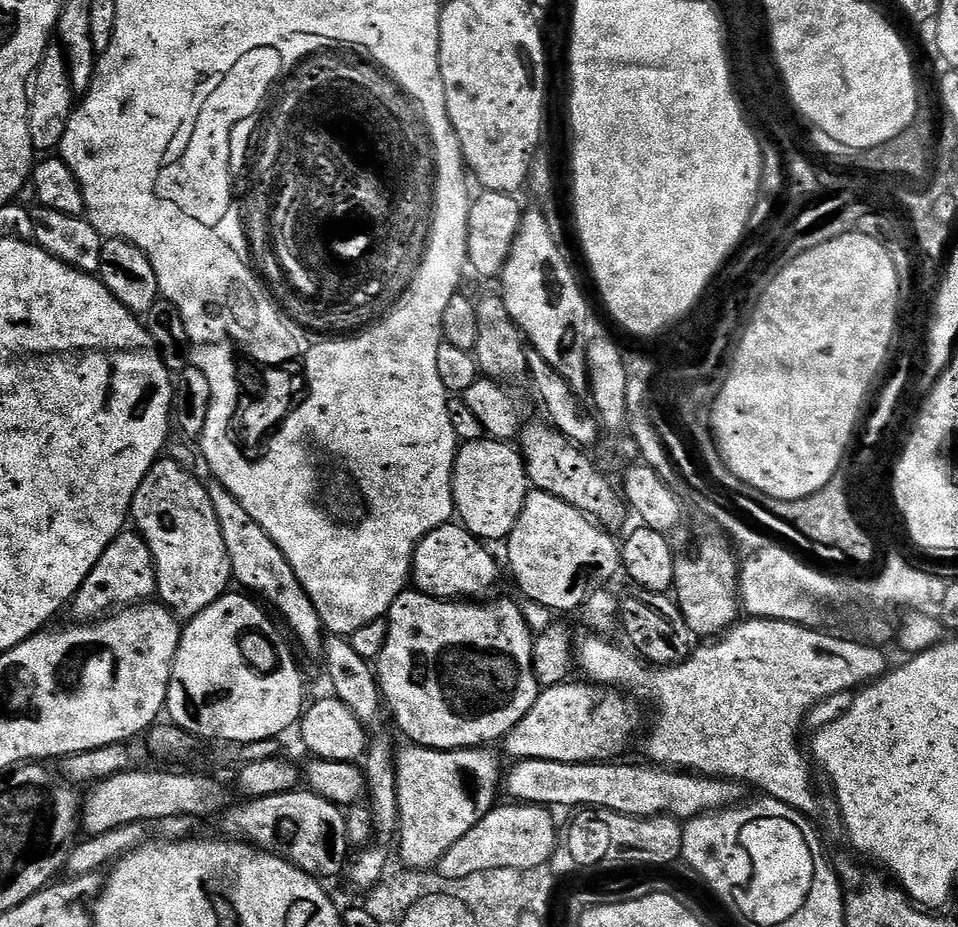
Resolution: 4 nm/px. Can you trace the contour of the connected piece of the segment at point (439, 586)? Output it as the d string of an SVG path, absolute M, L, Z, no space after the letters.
M449 522L434 529L422 538L412 559L410 580L415 591L425 592L427 596L436 596L440 600L483 597L488 594L483 592L490 591L500 580L500 568L488 553L488 548L485 541L477 540L459 522Z

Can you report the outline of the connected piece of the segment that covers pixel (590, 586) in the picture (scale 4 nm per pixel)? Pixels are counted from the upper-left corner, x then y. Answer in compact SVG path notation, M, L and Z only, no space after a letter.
M539 490L529 491L526 502L522 506L522 514L518 514L518 522L514 522L514 530L506 541L508 547L508 564L512 567L512 576L520 587L520 592L528 600L549 608L552 612L572 612L583 609L585 600L593 590L605 587L607 580L612 580L622 568L622 548L613 533L595 523L591 516L582 510L570 506L570 502L562 502L562 498L554 498L554 494L546 494Z

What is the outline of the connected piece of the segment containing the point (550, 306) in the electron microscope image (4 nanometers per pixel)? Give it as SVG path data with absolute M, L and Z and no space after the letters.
M525 211L521 215L520 229L514 238L510 258L498 277L498 283L504 287L502 295L506 310L510 310L510 318L519 326L525 341L538 354L542 354L542 358L546 358L546 362L550 362L550 366L554 366L554 370L562 374L562 378L566 378L566 382L575 392L583 393L589 387L588 300L584 297L567 258L560 253L560 248L552 237L552 228L542 213Z

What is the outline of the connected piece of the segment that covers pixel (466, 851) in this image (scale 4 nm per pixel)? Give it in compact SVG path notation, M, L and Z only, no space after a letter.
M501 803L450 846L450 850L435 864L435 871L440 871L444 880L462 882L470 878L470 874L482 870L543 868L551 861L558 843L558 828L556 832L556 820L552 816L555 815L539 804Z

